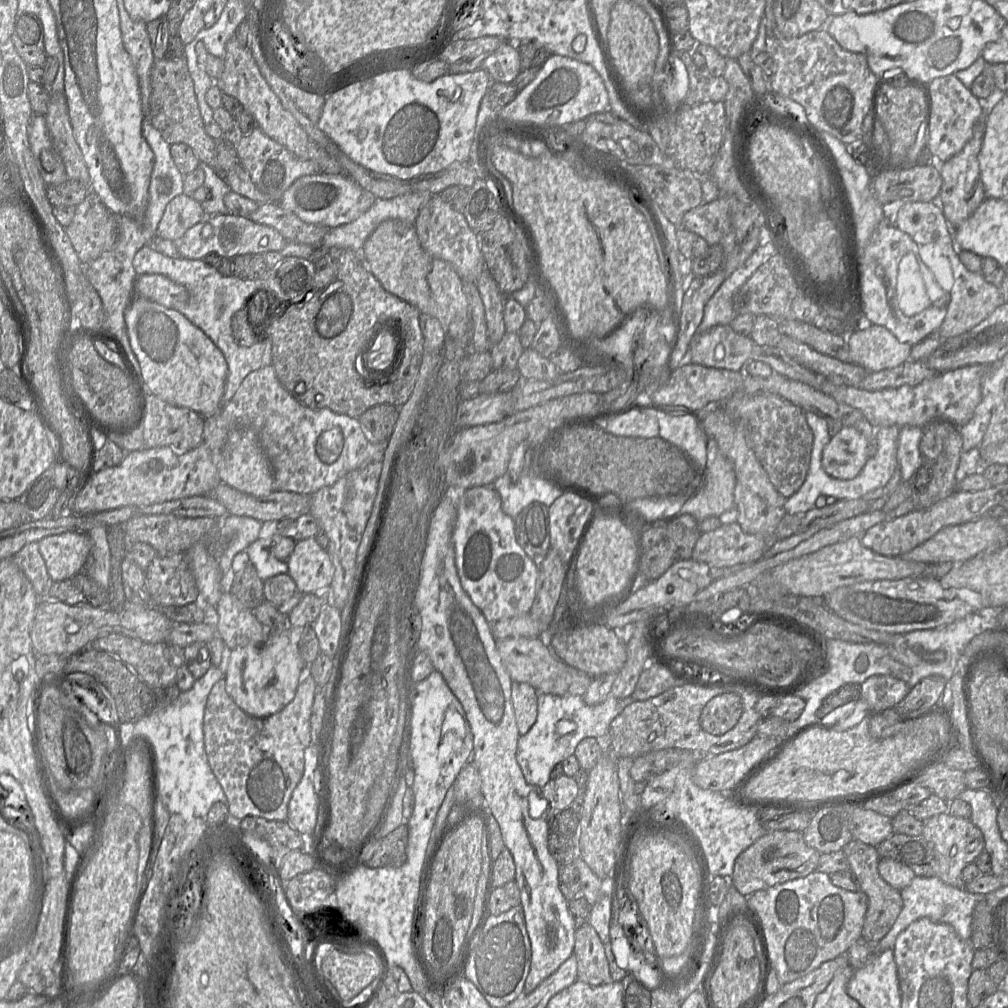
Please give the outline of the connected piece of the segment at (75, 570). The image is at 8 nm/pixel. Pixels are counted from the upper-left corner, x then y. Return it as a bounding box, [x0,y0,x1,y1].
[38,531,91,581]

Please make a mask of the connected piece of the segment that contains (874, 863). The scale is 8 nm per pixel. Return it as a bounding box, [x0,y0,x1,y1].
[842,839,903,944]

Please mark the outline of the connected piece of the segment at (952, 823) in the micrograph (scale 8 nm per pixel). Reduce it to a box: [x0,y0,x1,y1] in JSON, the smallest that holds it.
[922,812,984,888]

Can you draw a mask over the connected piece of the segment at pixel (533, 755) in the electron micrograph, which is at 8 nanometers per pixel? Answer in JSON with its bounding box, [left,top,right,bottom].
[516,693,635,788]

